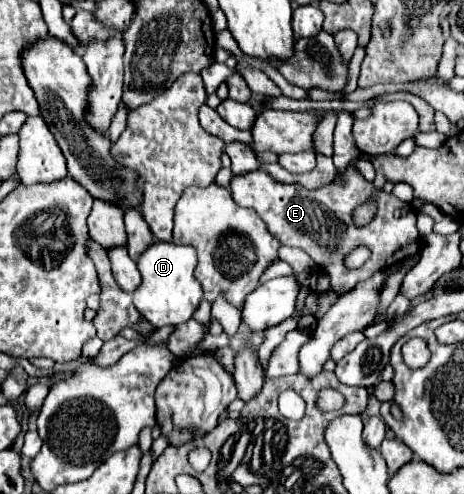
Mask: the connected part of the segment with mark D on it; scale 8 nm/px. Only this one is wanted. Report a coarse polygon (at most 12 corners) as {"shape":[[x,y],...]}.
{"shape":[[157,241],[133,303],[155,329],[193,317],[193,247]]}

